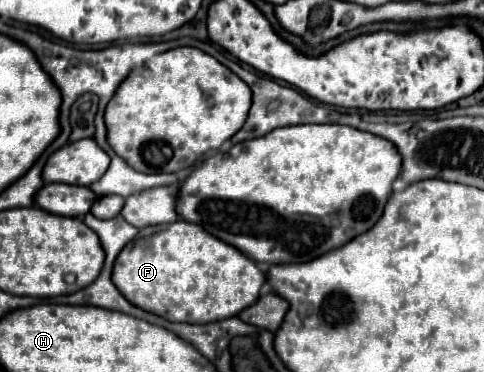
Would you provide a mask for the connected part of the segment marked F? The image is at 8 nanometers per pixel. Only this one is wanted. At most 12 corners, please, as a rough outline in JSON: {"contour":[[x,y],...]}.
{"contour":[[177,220],[113,264],[133,306],[207,324],[253,306],[265,272]]}

